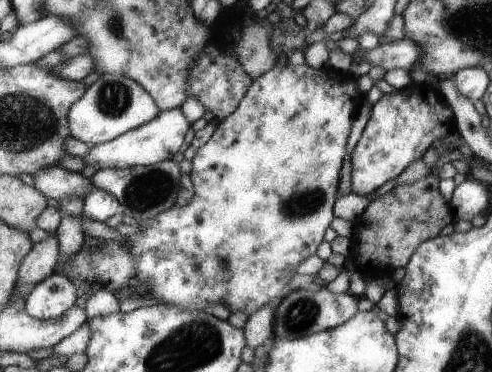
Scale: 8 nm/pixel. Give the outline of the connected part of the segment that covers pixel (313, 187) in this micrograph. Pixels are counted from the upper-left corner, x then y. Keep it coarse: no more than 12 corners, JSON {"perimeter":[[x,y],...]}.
{"perimeter":[[275,65],[137,221],[131,288],[248,315],[317,252],[361,92]]}

